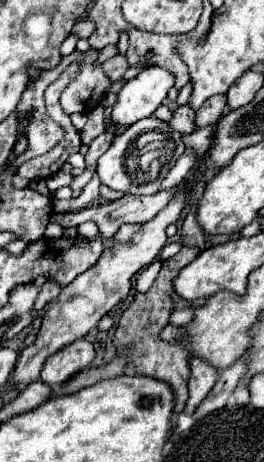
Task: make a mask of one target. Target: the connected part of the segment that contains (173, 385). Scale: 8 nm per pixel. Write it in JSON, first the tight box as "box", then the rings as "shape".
{"box":[114,247,200,431],"shape":[[[182,247],[174,257],[162,261],[162,269],[156,277],[156,281],[152,283],[152,287],[146,293],[136,293],[132,305],[122,313],[116,335],[114,335],[114,347],[116,351],[124,351],[130,349],[132,353],[130,363],[126,363],[128,373],[138,373],[138,375],[146,375],[146,377],[154,377],[158,381],[164,381],[170,385],[170,389],[174,391],[174,415],[172,415],[172,431],[176,429],[176,421],[178,415],[184,409],[184,403],[188,399],[188,351],[182,345],[176,343],[166,343],[158,337],[158,333],[168,325],[168,317],[174,311],[174,303],[172,303],[172,295],[174,295],[174,277],[178,275],[178,271],[182,267],[186,267],[188,263],[192,263],[196,259],[200,251],[194,247]]]}

